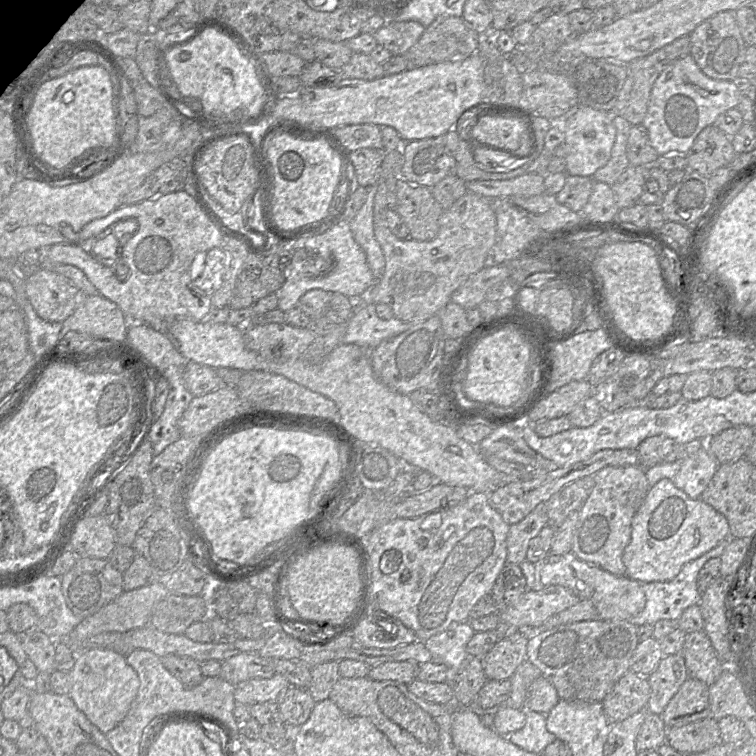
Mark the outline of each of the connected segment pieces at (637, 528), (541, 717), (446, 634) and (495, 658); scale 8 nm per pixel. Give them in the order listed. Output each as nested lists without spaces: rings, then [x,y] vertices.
[[[661,479],[649,491],[632,519],[630,542],[624,550],[622,561],[626,576],[639,583],[666,582],[674,579],[683,566],[716,547],[730,537],[730,528],[724,515],[701,499],[692,499],[677,488],[671,479]]]
[[[527,710],[525,726],[508,736],[516,746],[528,752],[542,754],[557,738],[547,729],[545,714]]]
[[[459,622],[451,624],[445,631],[424,642],[433,656],[433,661],[447,667],[446,682],[452,687],[463,664],[471,657],[466,646],[474,634],[469,622]]]
[[[511,630],[482,657],[488,680],[507,680],[528,660],[529,637],[525,632]]]

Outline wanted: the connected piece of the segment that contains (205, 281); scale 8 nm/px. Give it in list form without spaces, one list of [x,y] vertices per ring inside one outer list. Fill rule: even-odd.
[[[213,248],[206,253],[205,266],[201,275],[193,281],[200,294],[212,296],[225,280],[227,254],[222,248]]]

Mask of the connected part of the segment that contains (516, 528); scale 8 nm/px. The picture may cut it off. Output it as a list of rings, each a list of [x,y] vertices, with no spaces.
[[[540,503],[529,515],[511,525],[507,535],[507,563],[520,564],[527,560],[530,541],[547,525],[548,516],[544,503]]]

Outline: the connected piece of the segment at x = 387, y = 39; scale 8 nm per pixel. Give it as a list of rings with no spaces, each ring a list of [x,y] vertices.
[[[388,21],[373,35],[393,55],[404,55],[422,36],[425,27],[417,21]]]

